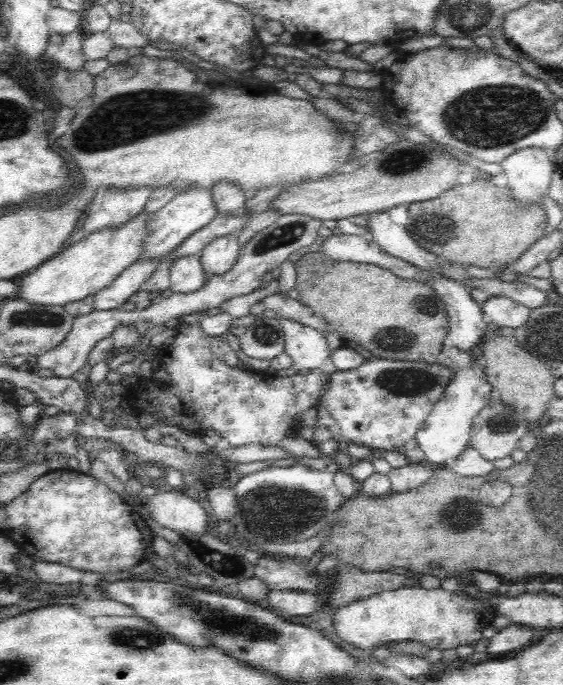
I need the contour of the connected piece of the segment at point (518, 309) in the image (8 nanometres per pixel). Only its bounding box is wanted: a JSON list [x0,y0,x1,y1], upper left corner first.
[481,296,530,328]

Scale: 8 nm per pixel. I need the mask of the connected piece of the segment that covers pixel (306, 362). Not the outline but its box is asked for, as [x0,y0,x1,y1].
[279,319,331,374]

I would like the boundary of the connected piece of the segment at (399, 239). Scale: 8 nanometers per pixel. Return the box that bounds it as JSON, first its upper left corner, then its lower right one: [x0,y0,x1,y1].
[364,212,442,268]

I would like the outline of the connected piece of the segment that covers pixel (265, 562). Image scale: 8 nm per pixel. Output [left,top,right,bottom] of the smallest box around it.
[255,554,320,592]

